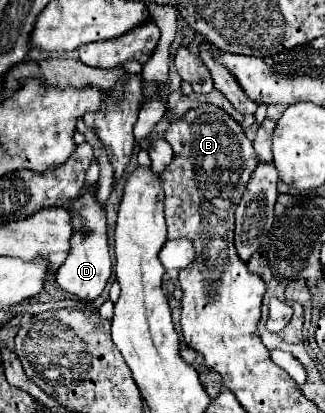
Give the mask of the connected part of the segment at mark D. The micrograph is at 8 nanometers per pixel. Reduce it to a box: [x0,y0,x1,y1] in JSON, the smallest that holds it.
[55,187,111,301]

